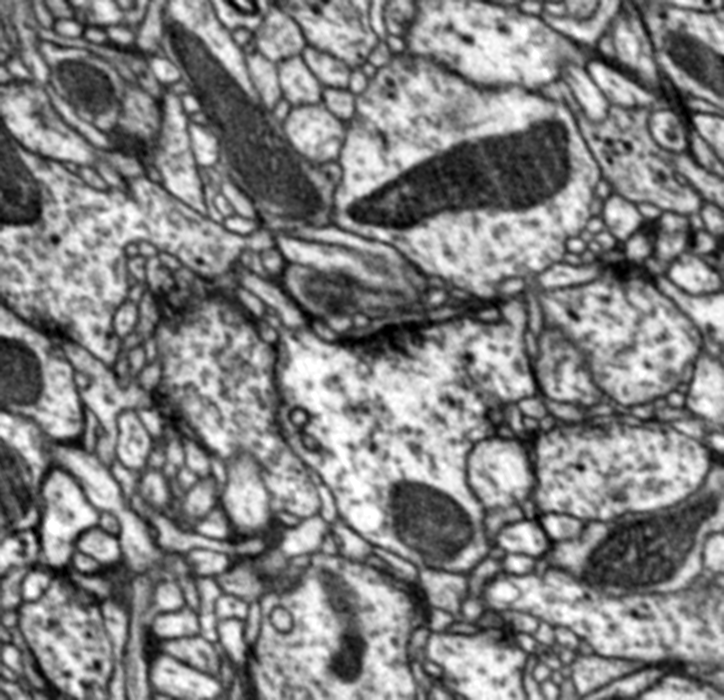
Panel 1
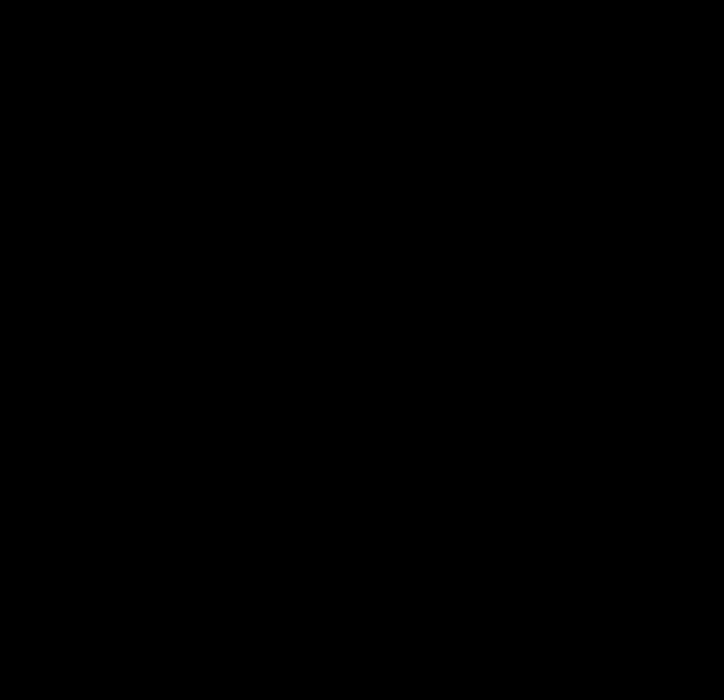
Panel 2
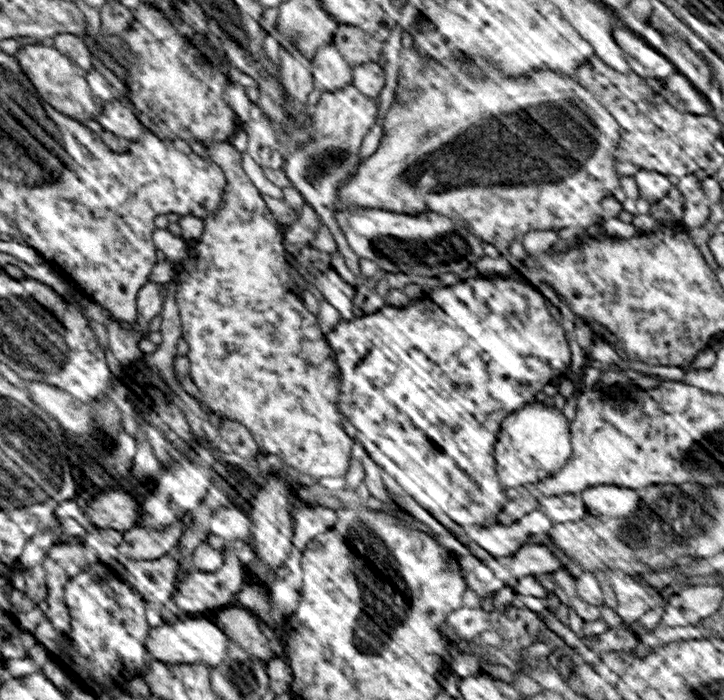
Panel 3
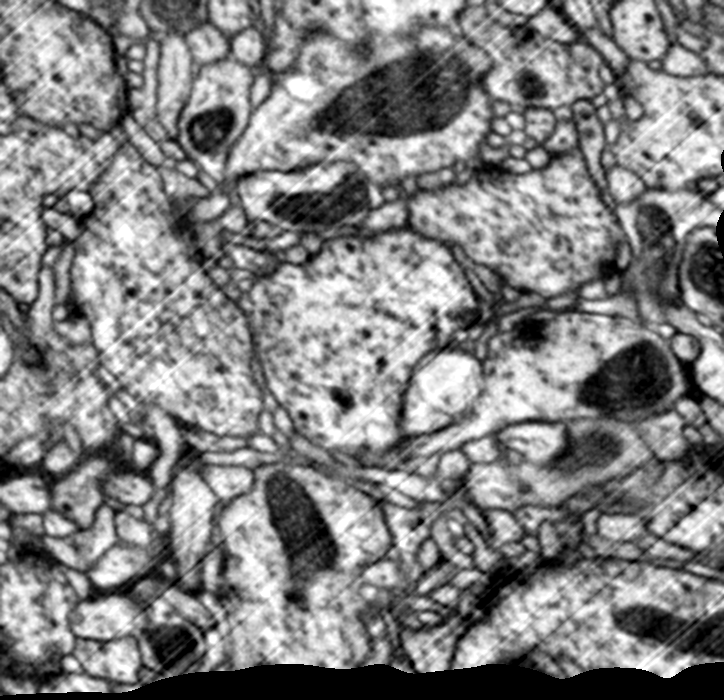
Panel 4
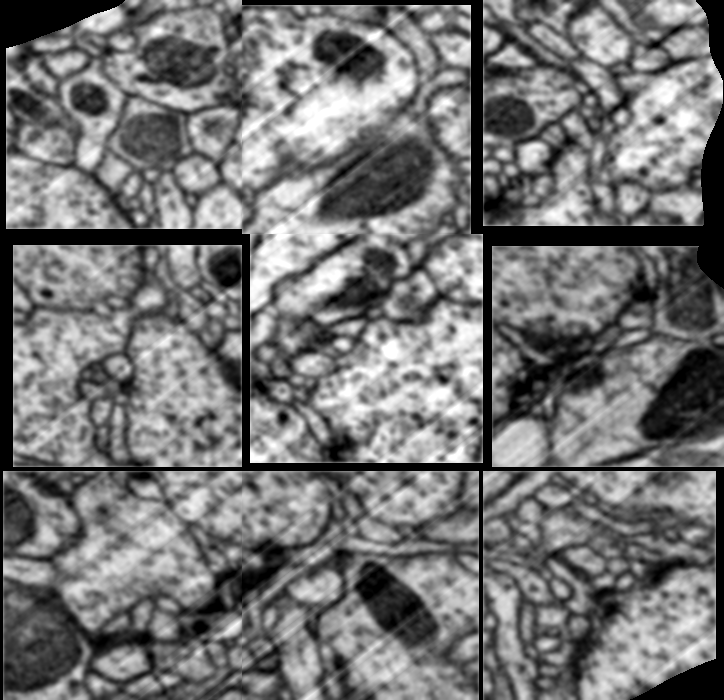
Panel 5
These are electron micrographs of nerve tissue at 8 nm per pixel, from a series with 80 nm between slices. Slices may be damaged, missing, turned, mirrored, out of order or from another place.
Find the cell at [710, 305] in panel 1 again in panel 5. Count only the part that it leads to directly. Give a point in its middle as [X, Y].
[690, 305]

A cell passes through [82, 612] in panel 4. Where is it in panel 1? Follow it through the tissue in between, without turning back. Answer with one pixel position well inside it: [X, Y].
[169, 677]

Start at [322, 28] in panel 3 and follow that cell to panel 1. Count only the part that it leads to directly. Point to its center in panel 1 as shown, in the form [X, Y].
[279, 37]

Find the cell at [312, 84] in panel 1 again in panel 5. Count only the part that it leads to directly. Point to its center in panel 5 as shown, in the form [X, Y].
[196, 174]

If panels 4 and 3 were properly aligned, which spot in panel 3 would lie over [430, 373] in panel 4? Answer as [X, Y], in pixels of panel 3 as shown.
[520, 429]

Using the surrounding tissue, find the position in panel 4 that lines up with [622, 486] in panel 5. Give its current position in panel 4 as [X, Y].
[553, 460]

